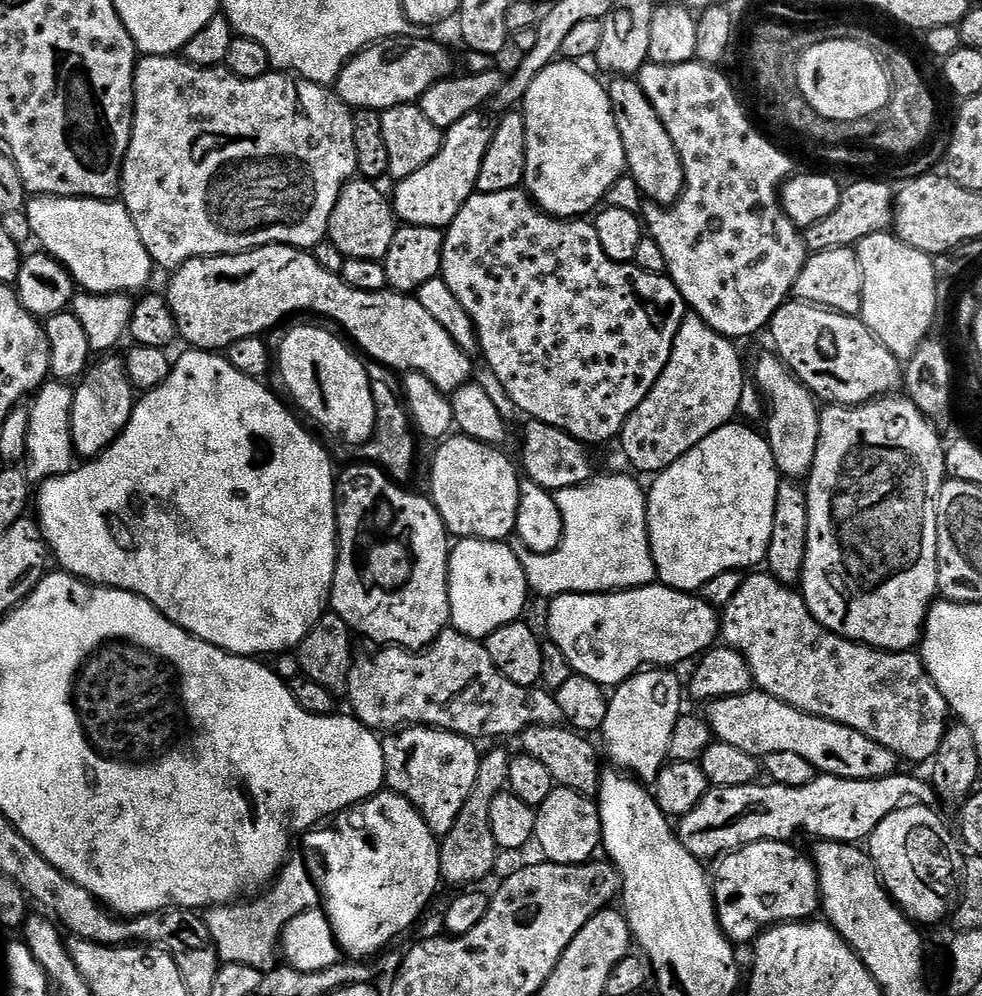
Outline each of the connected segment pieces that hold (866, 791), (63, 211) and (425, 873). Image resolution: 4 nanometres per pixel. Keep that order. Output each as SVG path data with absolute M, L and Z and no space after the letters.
M817 774L806 786L797 788L771 782L763 782L764 784L753 782L746 786L726 786L725 788L709 787L702 802L698 802L685 816L679 817L678 835L680 841L704 862L712 859L715 861L727 853L736 852L760 840L791 841L799 832L809 832L810 835L816 836L817 841L836 840L840 844L859 845L867 841L874 829L882 822L882 818L896 811L905 801L909 800L925 806L937 803L935 800L938 800L938 793L927 779L924 781L916 776L900 775L883 776L877 780L851 780Z
M32 196L26 211L39 247L53 256L83 291L97 296L140 294L152 280L154 265L138 238L134 218L123 202L80 200L77 196Z
M381 790L369 800L352 805L339 813L334 823L333 828L321 827L303 833L302 859L316 881L322 911L330 922L341 953L352 958L372 956L379 948L394 943L423 914L436 887L441 887L440 845L418 809L391 790Z

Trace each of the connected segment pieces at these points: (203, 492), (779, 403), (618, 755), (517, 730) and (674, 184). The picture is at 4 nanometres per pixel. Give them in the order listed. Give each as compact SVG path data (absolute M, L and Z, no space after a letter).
M192 355L196 356L175 357L174 370L168 373L167 380L163 380L159 388L150 389L149 392L143 393L143 395L135 401L134 410L128 419L127 428L123 428L123 430L120 431L120 437L117 438L105 452L87 461L88 468L80 468L80 466L73 467L72 471L66 473L65 476L53 476L39 485L38 495L34 500L34 508L40 511L38 523L40 529L44 531L44 541L48 543L55 563L57 560L57 562L60 563L57 565L71 576L77 576L79 580L86 580L88 583L97 586L120 588L124 592L135 592L136 595L142 597L143 600L150 601L170 622L182 626L192 636L202 638L202 642L210 642L214 646L218 646L223 652L233 652L236 656L251 656L253 658L264 658L267 652L274 652L273 654L287 653L289 650L299 646L302 642L302 638L306 634L310 634L310 630L316 625L318 618L330 604L330 589L334 582L336 549L338 547L338 541L336 539L336 482L338 476L335 471L332 473L331 470L328 469L327 454L320 452L319 446L312 444L311 438L304 436L303 430L296 428L295 422L288 420L286 413L280 412L280 400L278 397L272 396L270 389L260 388L264 386L258 386L257 381L248 379L246 374L233 372L232 365L226 362L223 355Z
M775 354L758 357L756 365L753 368L751 365L750 376L751 379L752 376L756 379L755 387L766 405L766 435L770 442L770 450L774 450L774 462L781 477L803 481L814 466L814 454L818 454L821 409L816 397Z
M641 670L635 676L625 680L623 684L615 685L611 693L606 722L602 729L602 737L608 743L608 752L617 769L631 774L641 782L655 781L656 776L669 763L670 737L674 735L674 726L682 715L680 708L680 692L682 696L682 680L675 676L672 670Z
M445 630L427 648L417 652L395 646L384 646L379 651L377 656L364 652L353 659L346 689L351 715L377 734L388 734L405 726L423 726L457 732L480 742L483 736L516 738L527 728L564 724L564 715L562 710L558 710L553 693L540 686L527 688L510 682L510 678L503 676L494 666L487 647L481 641L458 631Z
M617 76L606 84L610 106L614 114L614 126L622 134L622 150L626 154L627 175L634 178L641 197L656 206L671 206L684 193L684 167L682 158L674 146L674 138L666 134L658 110L646 98L639 79Z

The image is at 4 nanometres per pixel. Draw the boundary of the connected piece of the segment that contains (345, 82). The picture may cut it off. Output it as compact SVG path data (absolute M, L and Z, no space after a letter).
M416 35L381 40L352 57L344 65L334 85L340 101L353 110L368 108L372 112L381 113L399 104L417 103L420 96L430 90L430 86L453 75L451 54L438 41L423 40Z

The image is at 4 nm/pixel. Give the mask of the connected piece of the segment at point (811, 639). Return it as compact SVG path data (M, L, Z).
M757 571L755 574L748 574L744 576L742 586L738 591L736 591L734 598L730 598L730 602L722 610L723 643L729 648L738 650L742 654L742 658L746 658L746 662L752 671L753 685L755 685L759 691L770 694L774 698L778 698L782 702L786 702L790 706L794 706L806 714L824 716L828 720L833 720L839 724L845 724L854 730L858 730L862 734L866 734L866 738L874 738L874 742L878 742L882 746L886 746L901 761L931 761L933 757L935 757L936 751L942 746L944 731L948 729L948 725L950 723L950 709L948 707L948 703L946 702L946 698L942 698L942 694L938 690L938 686L932 681L930 674L924 668L923 659L921 659L921 657L912 650L907 652L885 652L883 648L871 648L868 644L857 644L854 640L847 640L838 634L827 632L826 629L823 628L823 626L814 618L814 614L808 608L808 605L804 603L804 597L799 591L793 590L787 584L778 582L767 571L760 571Z

